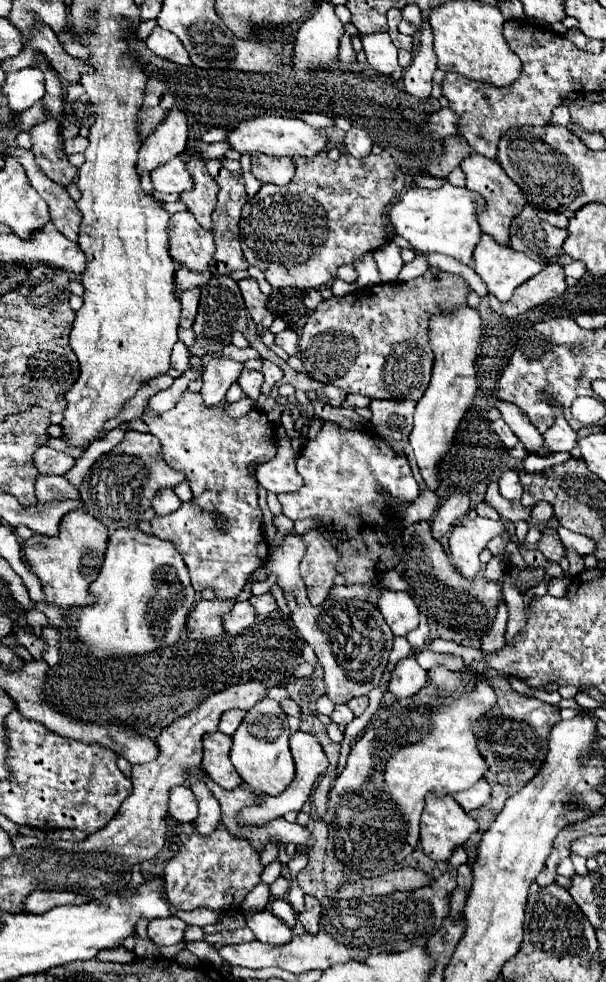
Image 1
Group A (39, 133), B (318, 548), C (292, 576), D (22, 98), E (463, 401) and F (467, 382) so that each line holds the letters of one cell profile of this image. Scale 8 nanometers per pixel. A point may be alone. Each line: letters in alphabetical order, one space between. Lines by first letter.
A
B
C
D
E F

